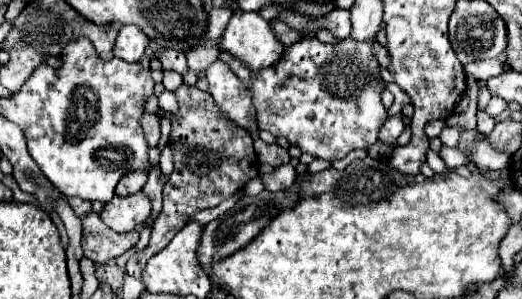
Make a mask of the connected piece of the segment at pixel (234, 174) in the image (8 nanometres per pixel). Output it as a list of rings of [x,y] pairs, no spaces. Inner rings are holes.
[[[180,84],[176,90],[178,112],[158,110],[158,118],[168,118],[172,124],[170,148],[174,146],[174,176],[164,186],[164,206],[154,222],[150,244],[144,250],[138,250],[128,258],[126,272],[134,278],[140,278],[150,256],[158,254],[170,240],[186,226],[188,218],[198,210],[216,208],[230,194],[242,190],[248,180],[258,176],[258,158],[252,146],[252,138],[246,130],[226,122],[214,106],[208,92],[202,92],[196,86]]]

